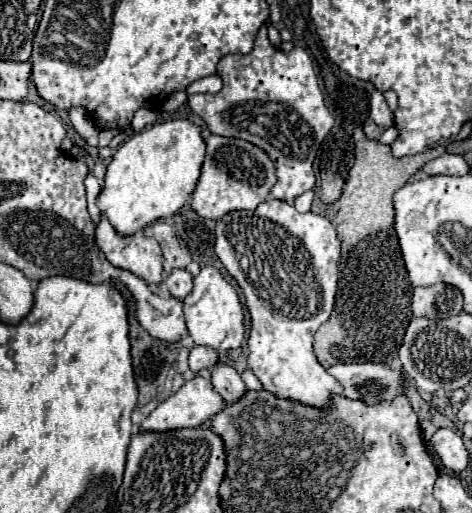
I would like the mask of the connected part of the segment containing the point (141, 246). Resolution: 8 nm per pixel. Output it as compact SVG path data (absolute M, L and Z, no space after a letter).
M107 218L97 224L97 246L107 256L107 260L123 270L133 272L149 284L149 288L159 288L163 282L163 252L161 246L147 238L145 234L119 236Z

